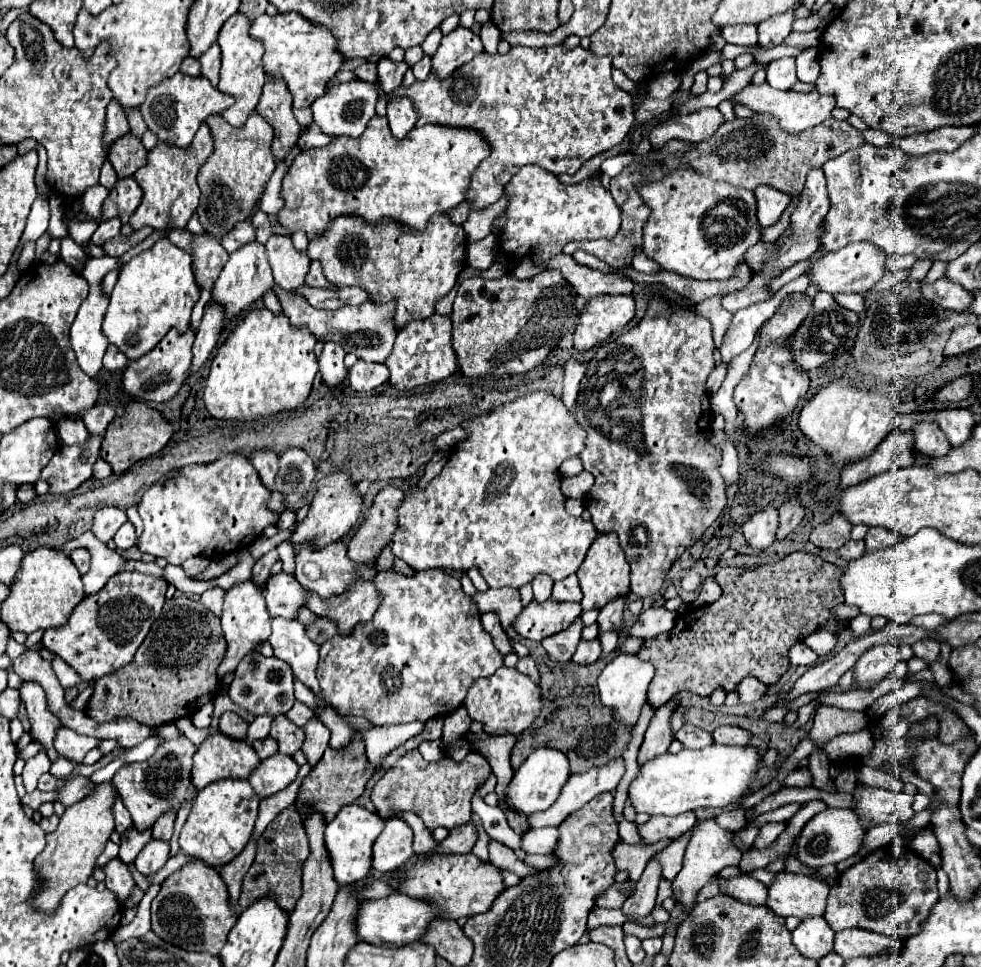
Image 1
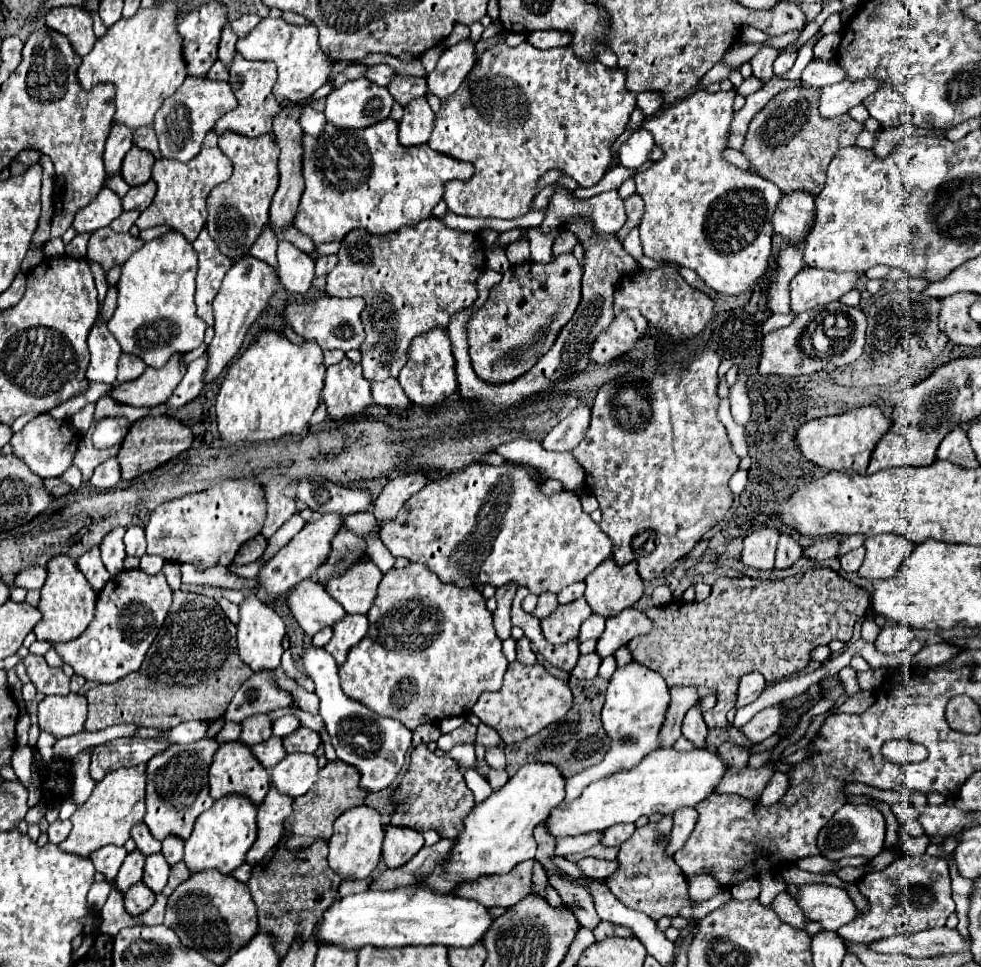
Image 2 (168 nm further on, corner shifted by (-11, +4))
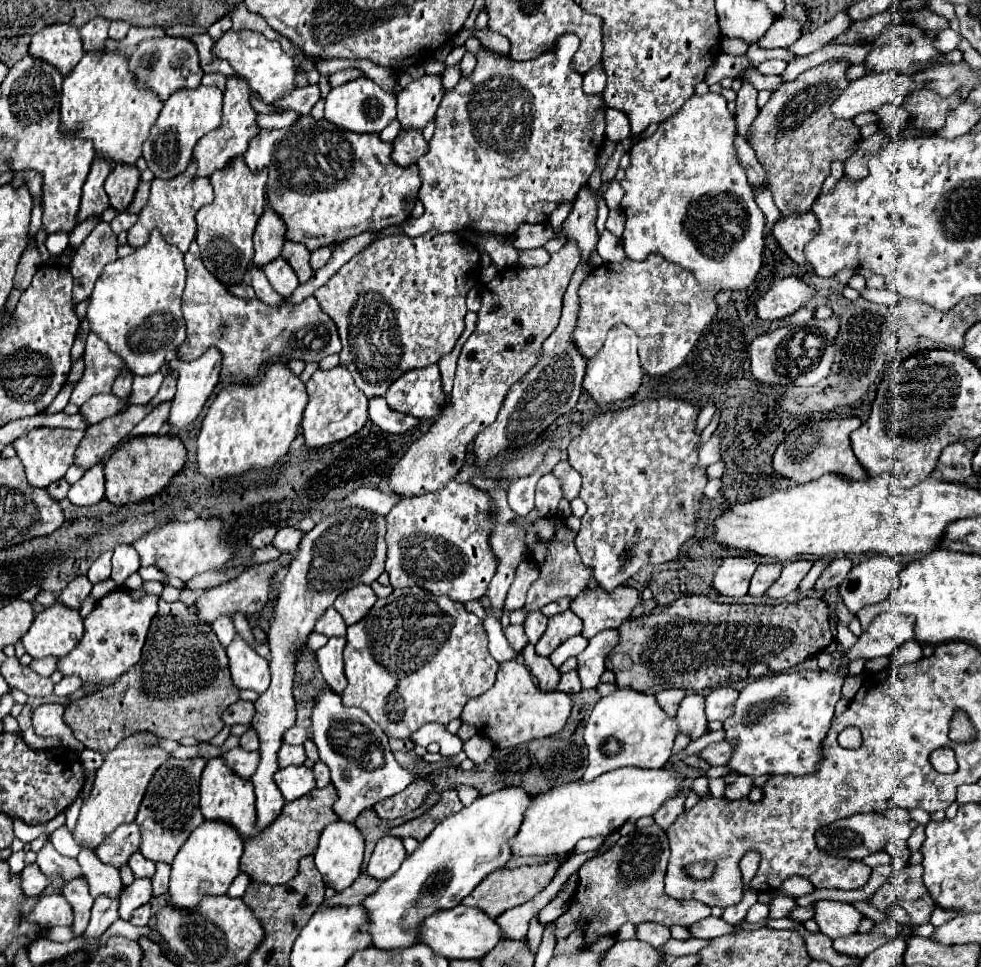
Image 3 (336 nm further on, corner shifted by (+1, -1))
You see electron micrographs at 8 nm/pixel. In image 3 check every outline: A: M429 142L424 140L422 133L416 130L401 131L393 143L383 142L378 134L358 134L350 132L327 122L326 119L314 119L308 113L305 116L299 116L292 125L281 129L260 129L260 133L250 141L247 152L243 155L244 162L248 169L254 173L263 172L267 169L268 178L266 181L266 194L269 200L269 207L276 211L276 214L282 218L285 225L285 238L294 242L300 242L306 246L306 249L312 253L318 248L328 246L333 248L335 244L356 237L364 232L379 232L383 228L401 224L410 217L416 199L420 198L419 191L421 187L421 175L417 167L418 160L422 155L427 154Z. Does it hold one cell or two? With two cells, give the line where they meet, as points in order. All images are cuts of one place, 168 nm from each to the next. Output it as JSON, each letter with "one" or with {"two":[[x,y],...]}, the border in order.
{"A":{"two":[[392,144],[390,156],[399,165],[416,165]]}}

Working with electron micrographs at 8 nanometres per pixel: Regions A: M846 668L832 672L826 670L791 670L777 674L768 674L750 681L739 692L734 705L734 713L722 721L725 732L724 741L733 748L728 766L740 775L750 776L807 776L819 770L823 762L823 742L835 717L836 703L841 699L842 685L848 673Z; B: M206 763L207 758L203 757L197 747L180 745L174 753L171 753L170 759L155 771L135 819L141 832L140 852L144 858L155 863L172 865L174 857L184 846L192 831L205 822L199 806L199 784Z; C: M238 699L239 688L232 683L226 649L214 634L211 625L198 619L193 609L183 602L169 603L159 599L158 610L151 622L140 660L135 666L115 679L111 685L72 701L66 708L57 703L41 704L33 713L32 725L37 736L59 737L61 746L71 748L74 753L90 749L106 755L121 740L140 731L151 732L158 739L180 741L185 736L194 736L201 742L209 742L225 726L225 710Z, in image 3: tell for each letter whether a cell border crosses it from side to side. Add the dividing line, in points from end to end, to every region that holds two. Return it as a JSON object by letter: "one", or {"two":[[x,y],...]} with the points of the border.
{"A":"one","B":{"two":[[171,757],[181,759],[202,757]]},"C":{"two":[[65,708],[62,718],[73,735],[85,748]]}}

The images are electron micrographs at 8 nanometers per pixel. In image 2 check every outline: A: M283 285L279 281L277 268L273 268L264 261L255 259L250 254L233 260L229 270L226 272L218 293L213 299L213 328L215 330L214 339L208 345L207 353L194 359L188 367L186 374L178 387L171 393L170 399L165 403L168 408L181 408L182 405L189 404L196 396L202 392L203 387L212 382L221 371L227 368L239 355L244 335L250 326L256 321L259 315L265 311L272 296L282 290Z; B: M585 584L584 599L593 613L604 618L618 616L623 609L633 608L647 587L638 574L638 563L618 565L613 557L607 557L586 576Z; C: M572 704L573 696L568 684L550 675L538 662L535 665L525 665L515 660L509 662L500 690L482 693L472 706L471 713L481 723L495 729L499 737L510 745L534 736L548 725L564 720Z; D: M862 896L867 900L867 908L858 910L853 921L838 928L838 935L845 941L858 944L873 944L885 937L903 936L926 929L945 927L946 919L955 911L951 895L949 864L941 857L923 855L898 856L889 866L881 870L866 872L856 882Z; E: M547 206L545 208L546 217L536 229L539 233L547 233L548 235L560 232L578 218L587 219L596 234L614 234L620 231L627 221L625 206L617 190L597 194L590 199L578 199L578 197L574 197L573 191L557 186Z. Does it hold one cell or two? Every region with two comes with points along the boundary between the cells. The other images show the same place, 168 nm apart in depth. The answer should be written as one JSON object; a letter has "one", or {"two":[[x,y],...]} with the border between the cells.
{"A":{"two":[[207,353],[206,368],[202,374],[202,377],[207,382]]},"B":"one","C":"one","D":"one","E":"one"}

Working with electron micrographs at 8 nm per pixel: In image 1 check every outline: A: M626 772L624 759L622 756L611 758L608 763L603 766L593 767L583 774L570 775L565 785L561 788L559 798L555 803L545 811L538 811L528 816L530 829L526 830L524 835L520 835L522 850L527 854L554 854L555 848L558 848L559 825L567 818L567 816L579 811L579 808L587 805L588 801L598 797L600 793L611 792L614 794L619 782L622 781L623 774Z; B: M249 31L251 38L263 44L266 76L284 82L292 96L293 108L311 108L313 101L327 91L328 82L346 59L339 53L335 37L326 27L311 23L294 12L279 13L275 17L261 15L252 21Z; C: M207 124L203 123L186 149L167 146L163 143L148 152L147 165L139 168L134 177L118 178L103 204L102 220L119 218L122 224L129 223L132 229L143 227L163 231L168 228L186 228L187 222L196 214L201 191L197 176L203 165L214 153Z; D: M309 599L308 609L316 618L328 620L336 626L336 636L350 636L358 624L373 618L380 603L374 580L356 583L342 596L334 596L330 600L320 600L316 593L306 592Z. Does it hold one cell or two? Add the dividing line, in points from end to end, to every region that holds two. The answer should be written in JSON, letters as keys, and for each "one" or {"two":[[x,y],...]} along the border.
{"A":{"two":[[530,828],[547,826],[555,826],[557,828]]},"B":"one","C":{"two":[[134,177],[142,191],[142,196],[140,202],[128,217],[128,222]]},"D":"one"}

